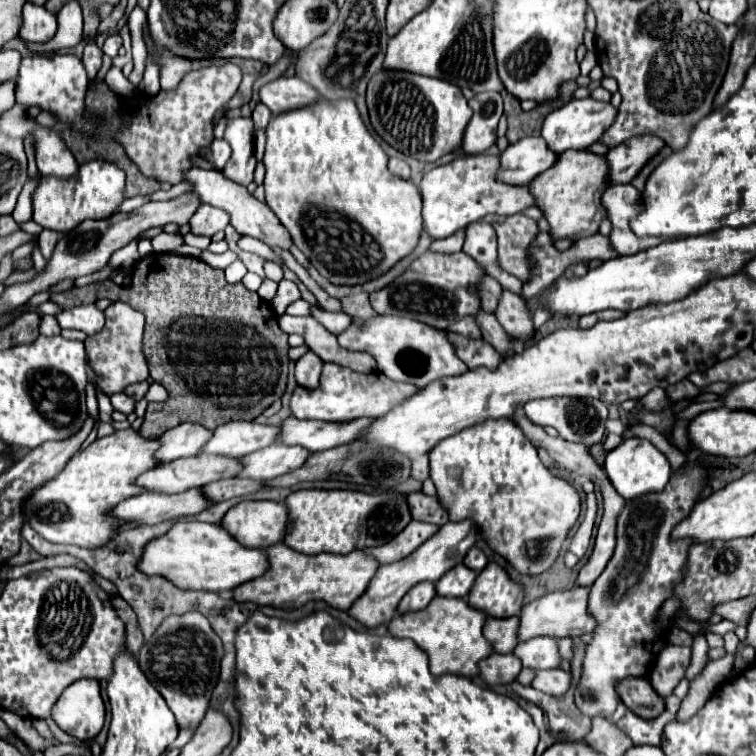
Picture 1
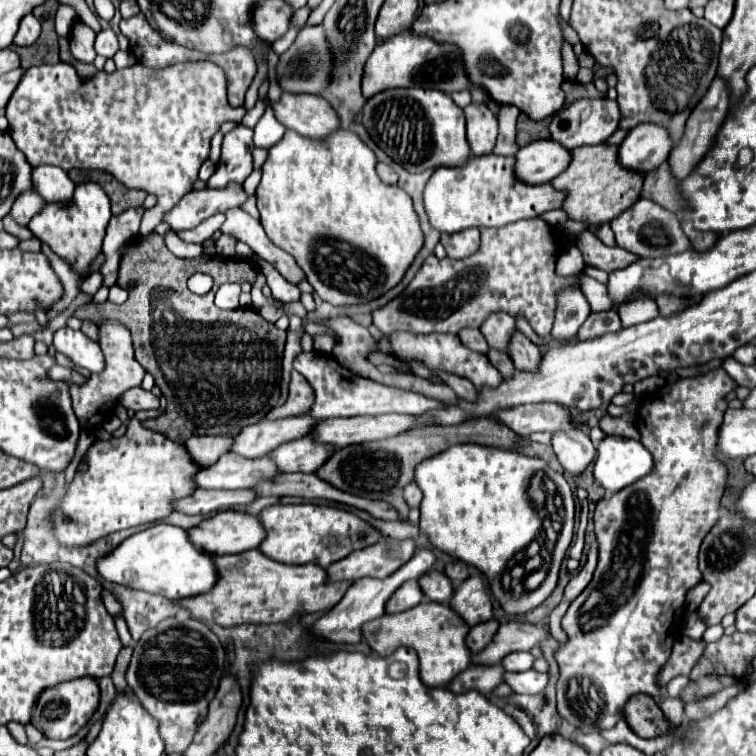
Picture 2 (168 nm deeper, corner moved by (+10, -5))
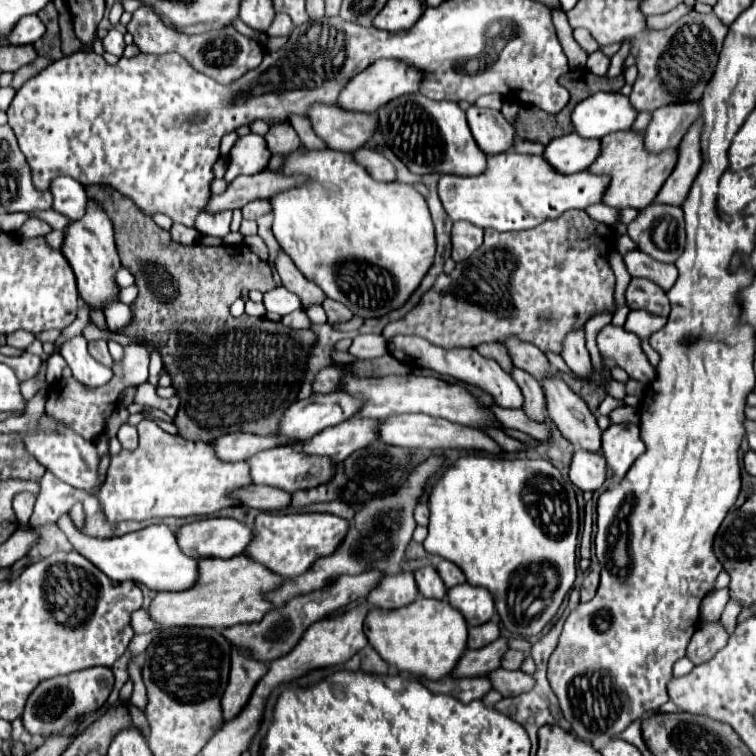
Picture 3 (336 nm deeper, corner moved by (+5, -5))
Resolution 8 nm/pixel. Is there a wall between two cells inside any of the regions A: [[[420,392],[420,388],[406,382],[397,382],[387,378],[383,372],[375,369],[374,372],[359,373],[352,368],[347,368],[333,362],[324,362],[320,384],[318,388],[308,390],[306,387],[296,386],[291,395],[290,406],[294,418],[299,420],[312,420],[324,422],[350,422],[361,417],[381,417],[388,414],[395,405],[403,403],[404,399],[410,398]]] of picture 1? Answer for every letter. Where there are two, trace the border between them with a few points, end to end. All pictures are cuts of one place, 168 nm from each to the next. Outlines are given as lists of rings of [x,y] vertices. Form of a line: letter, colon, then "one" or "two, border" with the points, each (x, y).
A: one

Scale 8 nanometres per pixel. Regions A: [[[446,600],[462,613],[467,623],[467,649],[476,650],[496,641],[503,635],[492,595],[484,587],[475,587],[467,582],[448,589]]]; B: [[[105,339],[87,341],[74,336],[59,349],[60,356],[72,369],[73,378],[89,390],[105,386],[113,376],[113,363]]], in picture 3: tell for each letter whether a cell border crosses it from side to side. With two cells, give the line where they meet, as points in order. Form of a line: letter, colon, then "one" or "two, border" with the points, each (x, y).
A: two, border (496, 617), (481, 624), (467, 626)
B: two, border (88, 341), (87, 351), (104, 366), (108, 366), (112, 370)

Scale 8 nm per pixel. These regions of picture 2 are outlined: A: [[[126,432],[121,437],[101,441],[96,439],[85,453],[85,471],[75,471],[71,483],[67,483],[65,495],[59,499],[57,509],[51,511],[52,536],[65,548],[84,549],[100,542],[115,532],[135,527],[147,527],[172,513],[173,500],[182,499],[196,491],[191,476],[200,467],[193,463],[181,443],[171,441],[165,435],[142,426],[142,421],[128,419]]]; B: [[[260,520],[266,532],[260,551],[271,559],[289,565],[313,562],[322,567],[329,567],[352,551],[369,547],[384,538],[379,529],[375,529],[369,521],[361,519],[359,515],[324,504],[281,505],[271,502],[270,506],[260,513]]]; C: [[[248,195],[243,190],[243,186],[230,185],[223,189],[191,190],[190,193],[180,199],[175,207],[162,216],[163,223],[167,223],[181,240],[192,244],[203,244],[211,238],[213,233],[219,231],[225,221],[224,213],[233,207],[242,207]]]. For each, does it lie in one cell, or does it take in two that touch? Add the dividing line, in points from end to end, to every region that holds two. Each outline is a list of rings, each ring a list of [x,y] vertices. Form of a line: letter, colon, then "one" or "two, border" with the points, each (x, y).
A: one
B: one
C: two, border (223, 213), (217, 212), (212, 214), (192, 228), (181, 229), (177, 232)

